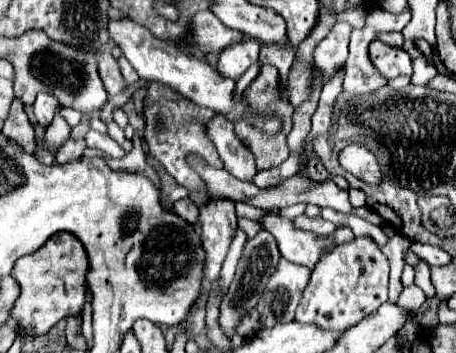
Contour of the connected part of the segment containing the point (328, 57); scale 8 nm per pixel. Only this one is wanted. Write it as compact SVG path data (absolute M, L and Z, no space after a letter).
M337 21L331 33L315 47L315 69L321 73L323 83L327 83L347 59L351 25L345 21Z

